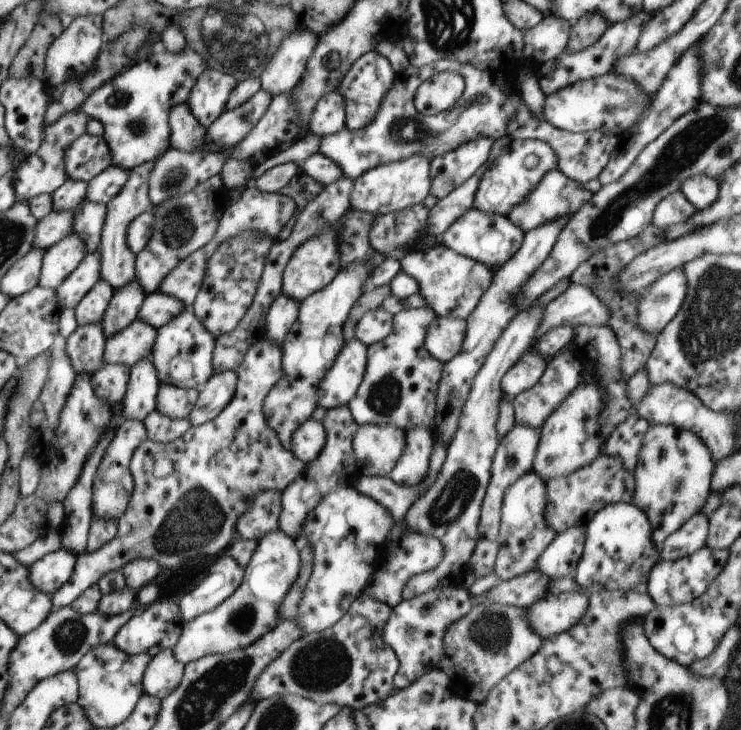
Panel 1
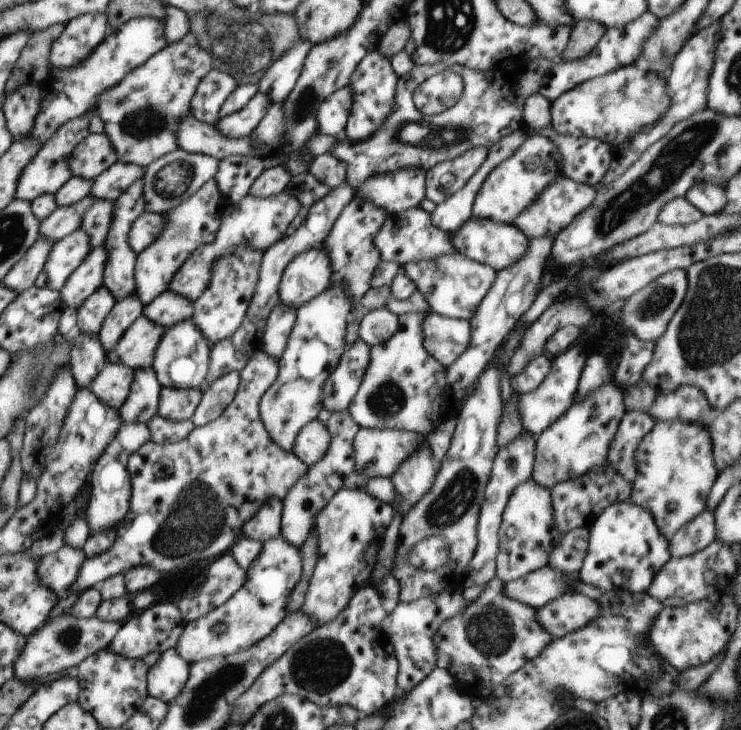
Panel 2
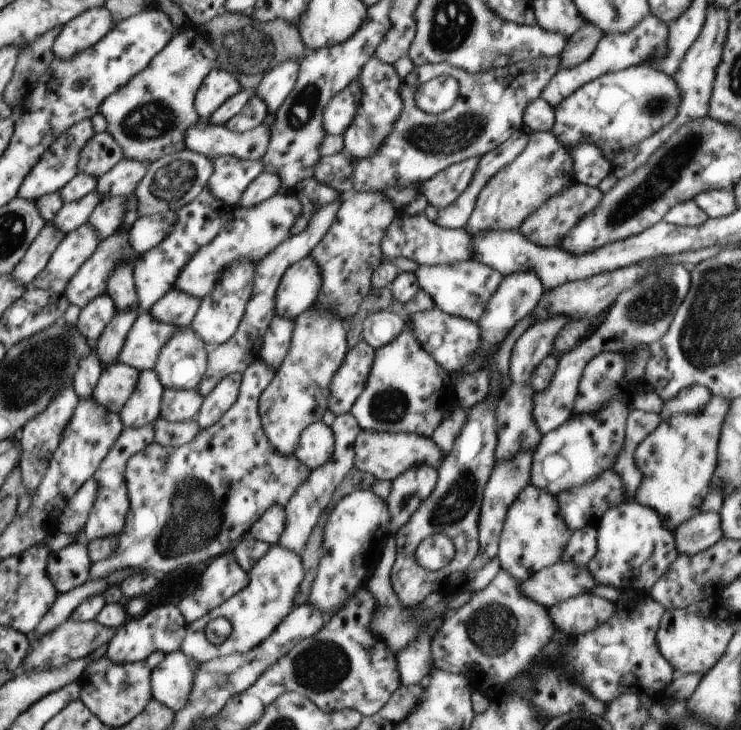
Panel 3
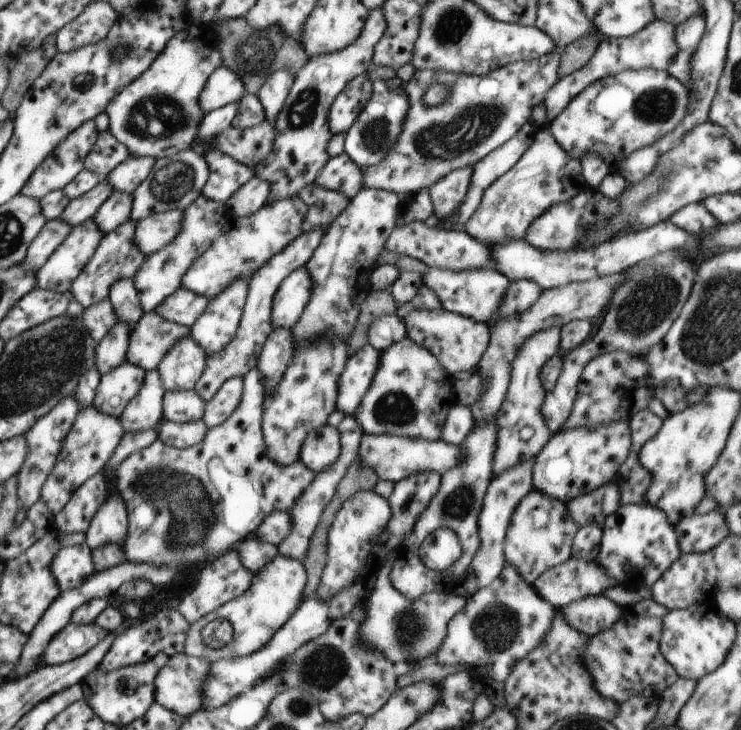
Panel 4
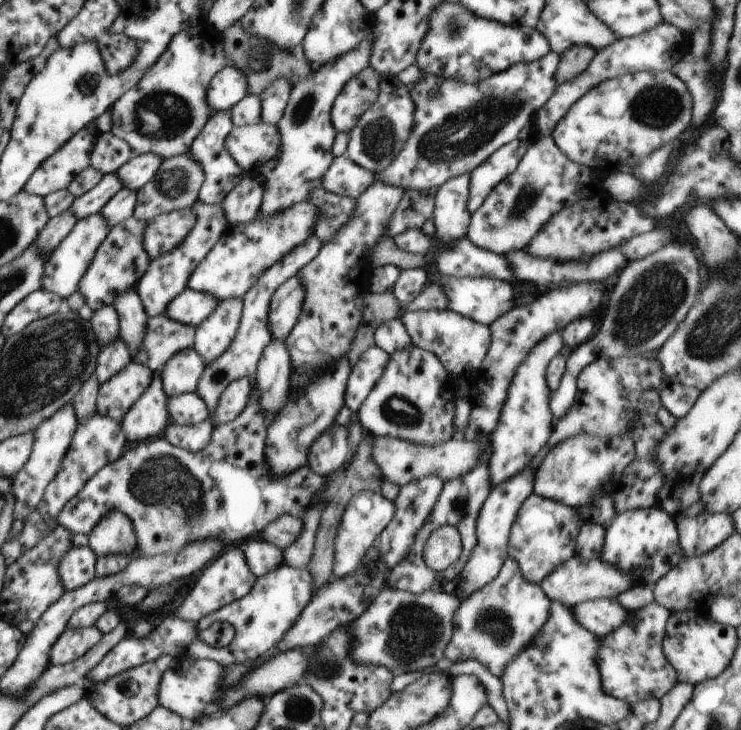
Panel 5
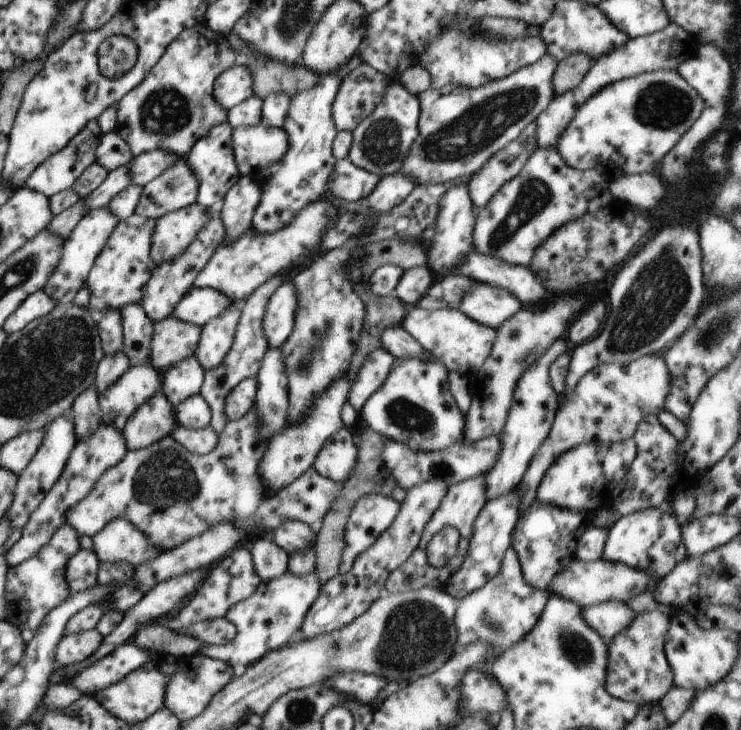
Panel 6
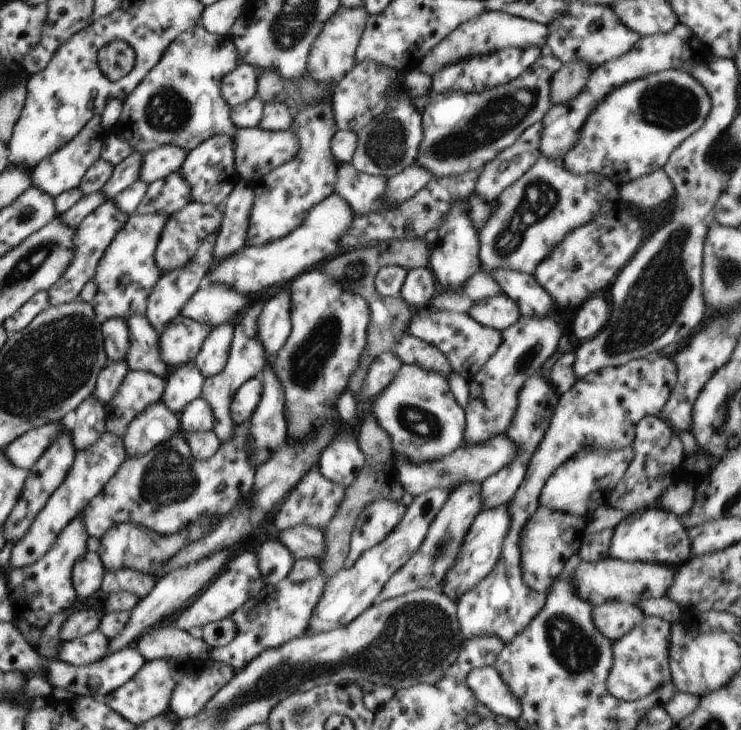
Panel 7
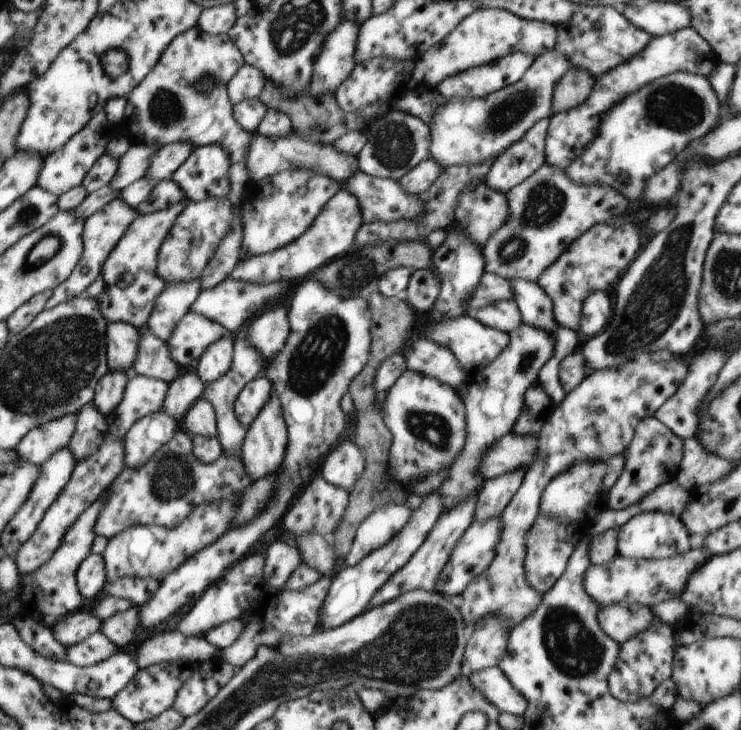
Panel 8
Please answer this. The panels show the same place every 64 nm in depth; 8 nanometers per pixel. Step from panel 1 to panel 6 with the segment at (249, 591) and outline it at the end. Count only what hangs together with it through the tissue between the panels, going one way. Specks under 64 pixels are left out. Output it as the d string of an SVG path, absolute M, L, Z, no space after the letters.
M286 572L276 580L262 581L250 598L235 604L226 613L225 617L237 628L236 636L224 646L201 644L198 654L227 662L235 671L243 673L267 652L290 644L300 634L306 613L318 598L321 586L321 580L314 573L296 576Z

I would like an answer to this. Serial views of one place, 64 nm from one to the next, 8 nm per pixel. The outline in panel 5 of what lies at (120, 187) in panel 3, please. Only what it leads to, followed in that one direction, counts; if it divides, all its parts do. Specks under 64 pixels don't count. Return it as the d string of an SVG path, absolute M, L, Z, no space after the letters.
M146 153L132 155L116 172L123 182L123 188L138 190L142 185L152 180L155 172L160 168L164 159L157 154Z

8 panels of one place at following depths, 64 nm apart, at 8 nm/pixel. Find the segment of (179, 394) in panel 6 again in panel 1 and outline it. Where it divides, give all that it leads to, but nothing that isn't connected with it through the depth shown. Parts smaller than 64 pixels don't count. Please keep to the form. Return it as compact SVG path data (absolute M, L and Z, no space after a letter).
M185 308L170 323L158 329L157 339L150 358L154 363L159 381L178 385L180 388L202 388L213 374L213 350L215 338L203 327L192 308Z

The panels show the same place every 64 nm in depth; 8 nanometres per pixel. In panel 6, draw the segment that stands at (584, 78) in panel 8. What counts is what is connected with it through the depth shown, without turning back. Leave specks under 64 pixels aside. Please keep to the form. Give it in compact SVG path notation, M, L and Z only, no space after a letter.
M572 53L563 61L558 62L552 79L555 96L563 95L576 88L593 63L594 60L583 53Z

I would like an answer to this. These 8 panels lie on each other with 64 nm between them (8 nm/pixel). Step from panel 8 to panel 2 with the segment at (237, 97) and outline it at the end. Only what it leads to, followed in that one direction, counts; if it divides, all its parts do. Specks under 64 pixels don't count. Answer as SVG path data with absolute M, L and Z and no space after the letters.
M213 68L196 88L191 100L191 115L199 121L215 125L221 106L238 87L232 76Z

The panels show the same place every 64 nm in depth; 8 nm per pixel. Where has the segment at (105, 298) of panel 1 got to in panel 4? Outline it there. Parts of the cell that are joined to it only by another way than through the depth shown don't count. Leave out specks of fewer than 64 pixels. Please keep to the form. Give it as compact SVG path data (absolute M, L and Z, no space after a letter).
M108 298L88 306L81 319L84 322L84 326L88 328L88 332L90 332L90 336L96 346L119 320L112 307L112 302Z

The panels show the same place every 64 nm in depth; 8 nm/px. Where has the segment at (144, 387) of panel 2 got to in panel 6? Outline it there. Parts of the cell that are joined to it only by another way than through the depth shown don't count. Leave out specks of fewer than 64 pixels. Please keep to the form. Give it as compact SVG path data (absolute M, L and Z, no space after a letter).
M162 389L145 402L128 419L122 433L129 451L148 448L167 436L172 436L177 422L173 406L163 395Z

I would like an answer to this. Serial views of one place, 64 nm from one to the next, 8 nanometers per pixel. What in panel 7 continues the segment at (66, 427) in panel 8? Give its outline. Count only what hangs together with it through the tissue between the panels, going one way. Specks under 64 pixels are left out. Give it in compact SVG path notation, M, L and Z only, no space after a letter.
M48 423L41 427L25 432L14 443L9 444L3 452L13 465L31 469L37 460L46 452L46 449L59 437L63 423Z

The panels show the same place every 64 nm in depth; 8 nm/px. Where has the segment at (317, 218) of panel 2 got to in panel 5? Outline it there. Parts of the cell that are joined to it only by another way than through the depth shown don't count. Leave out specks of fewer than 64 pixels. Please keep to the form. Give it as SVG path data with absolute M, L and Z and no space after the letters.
M313 234L305 243L297 246L280 262L266 269L259 276L258 282L252 285L252 288L249 288L248 292L242 297L243 309L235 339L222 356L219 356L212 364L205 366L205 371L202 373L196 389L196 392L202 397L212 415L215 414L220 395L231 382L244 377L254 379L257 375L257 364L260 357L266 346L273 339L268 326L268 313L274 291L290 277L296 276L298 271L321 251L321 248L321 242Z

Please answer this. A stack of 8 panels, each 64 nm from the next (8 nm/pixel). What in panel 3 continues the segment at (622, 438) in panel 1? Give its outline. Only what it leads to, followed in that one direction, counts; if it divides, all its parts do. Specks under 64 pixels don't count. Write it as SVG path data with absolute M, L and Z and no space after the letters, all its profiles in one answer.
M632 408L628 413L623 450L612 468L624 485L626 498L624 502L634 501L636 491L642 484L643 474L636 466L635 450L651 432L658 428L661 422L661 416L650 411Z

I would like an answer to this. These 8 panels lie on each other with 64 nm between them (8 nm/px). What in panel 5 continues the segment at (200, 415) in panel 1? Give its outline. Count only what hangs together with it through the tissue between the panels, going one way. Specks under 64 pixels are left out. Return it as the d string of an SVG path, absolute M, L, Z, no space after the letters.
M246 377L231 382L220 395L215 414L209 420L218 426L234 420L246 408L251 395L251 380Z

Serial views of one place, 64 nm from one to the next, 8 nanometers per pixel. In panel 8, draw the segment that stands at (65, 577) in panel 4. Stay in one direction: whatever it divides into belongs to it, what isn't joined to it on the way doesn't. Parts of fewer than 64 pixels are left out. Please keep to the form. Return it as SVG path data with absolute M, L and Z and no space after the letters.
M90 553L76 571L77 585L84 598L94 598L107 583L105 562L101 554Z

